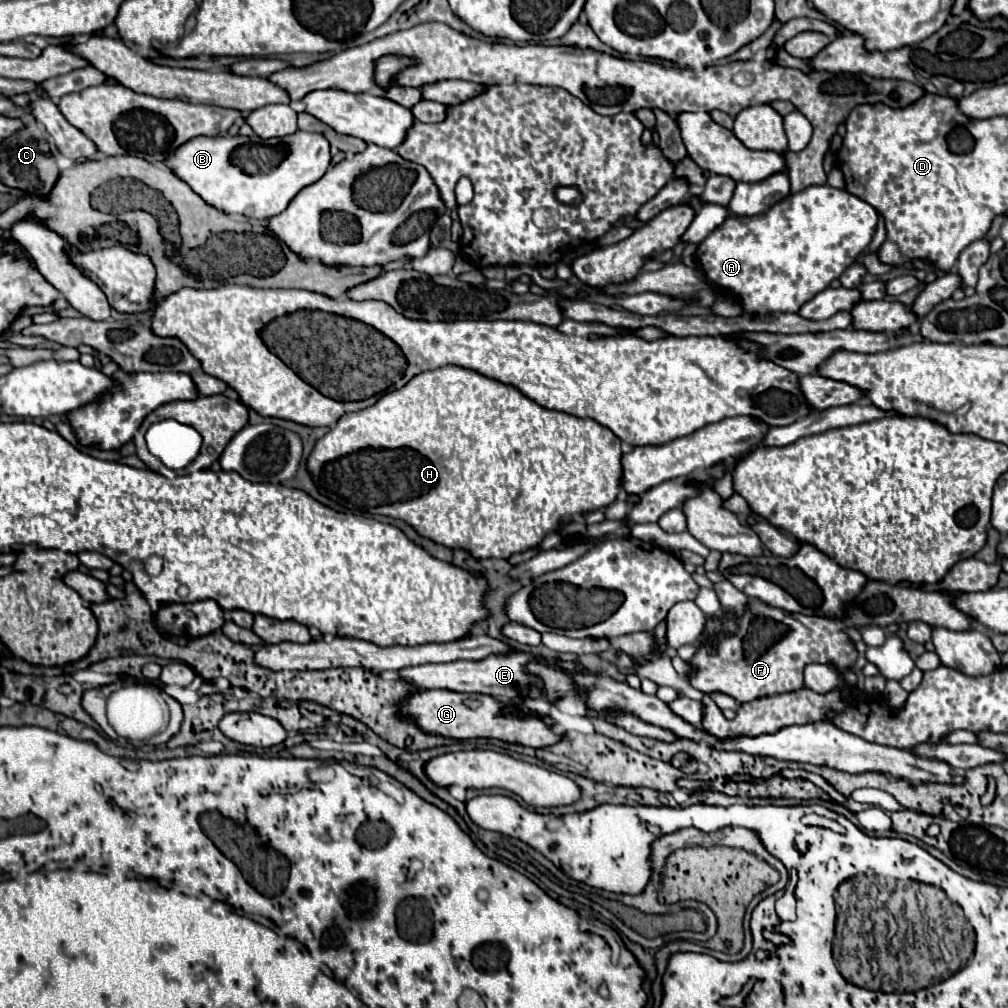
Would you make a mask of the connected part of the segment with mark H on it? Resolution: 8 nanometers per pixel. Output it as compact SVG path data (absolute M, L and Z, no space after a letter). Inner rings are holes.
M445 365L415 375L405 387L385 393L375 405L367 409L343 415L337 421L337 425L315 443L315 449L307 457L307 471L315 481L315 485L335 495L345 509L359 509L361 513L401 519L407 525L411 525L421 537L427 537L449 549L465 549L475 559L509 559L513 553L523 553L527 549L537 547L547 533L559 531L563 525L571 523L577 515L609 507L617 499L621 489L619 487L619 475L623 475L623 467L619 467L621 455L623 453L619 437L611 429L595 423L593 419L579 419L569 413L553 413L549 409L543 409L535 401L527 399L521 391L517 391L511 385L503 385L471 369Z

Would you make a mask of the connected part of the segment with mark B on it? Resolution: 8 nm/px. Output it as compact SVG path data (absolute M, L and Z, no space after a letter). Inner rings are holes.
M297 131L293 135L281 137L281 139L257 139L257 137L231 137L231 135L219 135L219 137L195 137L183 143L183 147L177 147L167 155L167 167L181 179L185 181L207 205L225 211L225 213L235 213L243 215L249 219L269 219L273 215L279 215L287 209L289 201L307 185L319 181L327 167L331 163L329 155L329 143L321 133L307 133L307 131ZM243 145L255 145L259 151L251 151L251 171L243 171L241 167L231 163L231 153L237 147Z

